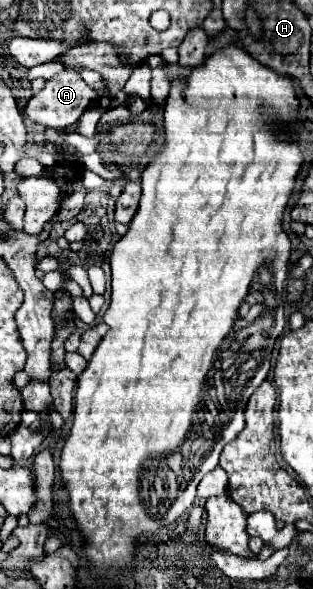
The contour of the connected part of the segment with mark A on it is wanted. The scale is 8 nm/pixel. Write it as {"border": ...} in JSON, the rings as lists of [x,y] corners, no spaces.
{"border":[[[62,71],[58,75],[54,75],[52,79],[46,81],[44,89],[40,93],[36,93],[36,97],[30,101],[30,105],[24,109],[24,115],[36,123],[42,123],[46,127],[52,129],[66,129],[70,125],[74,125],[80,115],[96,101],[100,101],[104,95],[108,95],[106,91],[96,91],[90,85],[84,83],[84,79],[80,77],[80,73],[76,71]]]}

